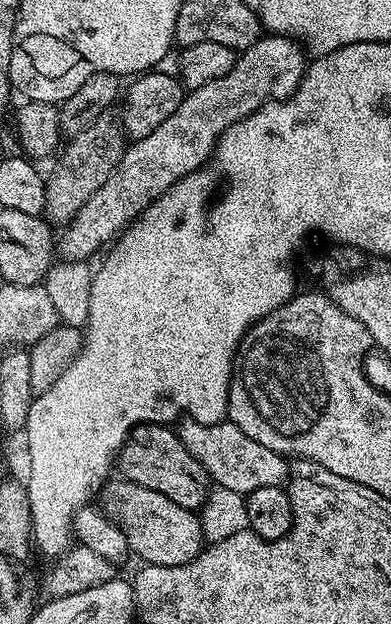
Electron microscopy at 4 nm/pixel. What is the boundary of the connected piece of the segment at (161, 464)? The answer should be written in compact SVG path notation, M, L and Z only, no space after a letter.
M160 423L136 426L119 451L118 469L124 472L123 480L132 481L138 487L150 487L150 491L158 491L166 495L166 499L174 499L178 507L199 511L208 500L210 478L202 463L186 451L179 436L168 429L171 428Z

